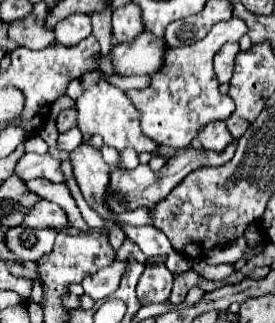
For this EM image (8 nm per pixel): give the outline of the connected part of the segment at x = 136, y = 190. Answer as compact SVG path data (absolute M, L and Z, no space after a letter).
M234 138L227 150L221 152L221 154L219 152L205 152L205 150L201 152L201 150L195 150L195 148L183 148L159 172L153 172L149 166L143 166L143 164L139 164L135 170L115 170L115 172L111 172L111 178L109 178L109 186L107 186L107 194L105 194L105 206L109 206L109 210L113 214L129 212L129 210L135 210L135 208L141 208L141 206L153 208L191 170L197 170L201 166L219 166L219 164L225 164L227 160L231 160L231 156L234 156L237 148L237 140Z

